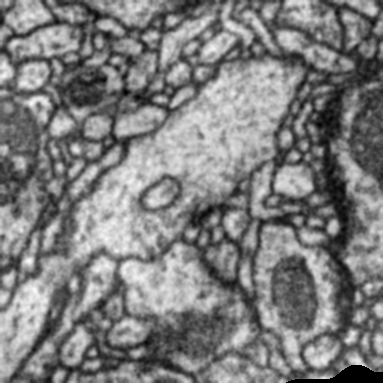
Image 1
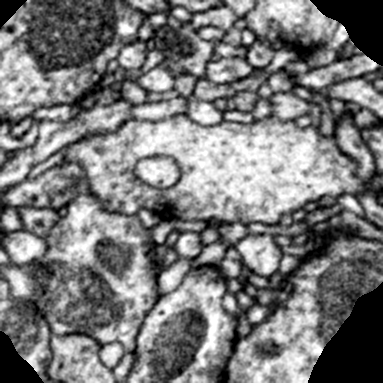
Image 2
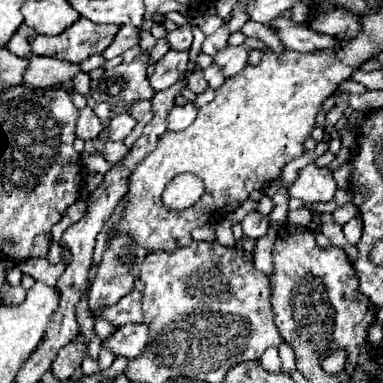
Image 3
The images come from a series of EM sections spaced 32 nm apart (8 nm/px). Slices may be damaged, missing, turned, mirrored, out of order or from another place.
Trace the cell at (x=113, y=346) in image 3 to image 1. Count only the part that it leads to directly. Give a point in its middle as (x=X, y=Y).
(x=129, y=333)

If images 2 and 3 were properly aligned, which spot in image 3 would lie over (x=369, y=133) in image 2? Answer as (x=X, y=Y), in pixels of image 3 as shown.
(x=314, y=24)

